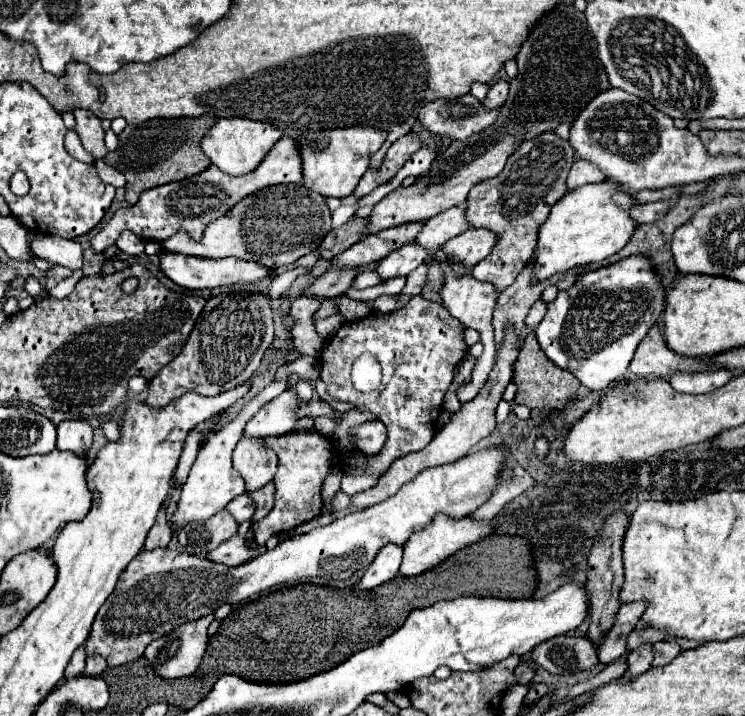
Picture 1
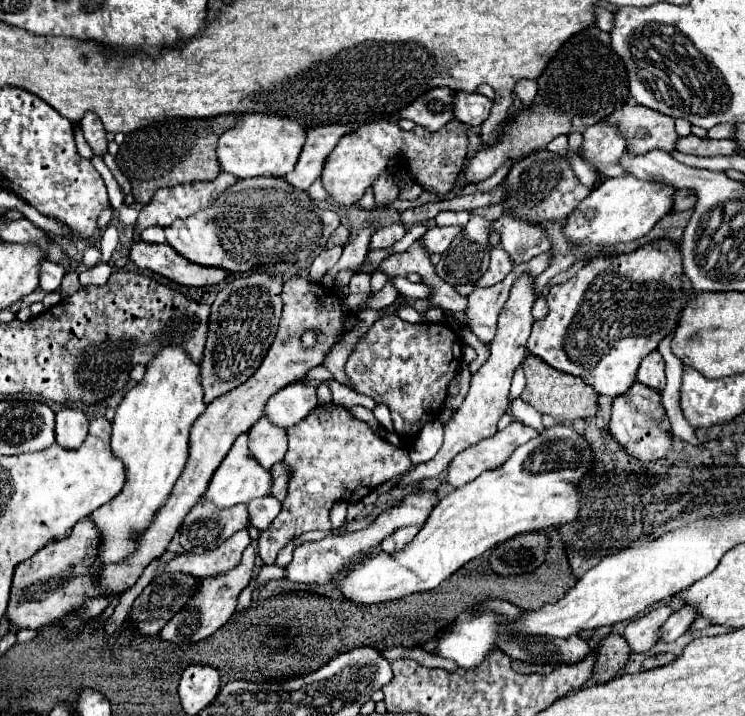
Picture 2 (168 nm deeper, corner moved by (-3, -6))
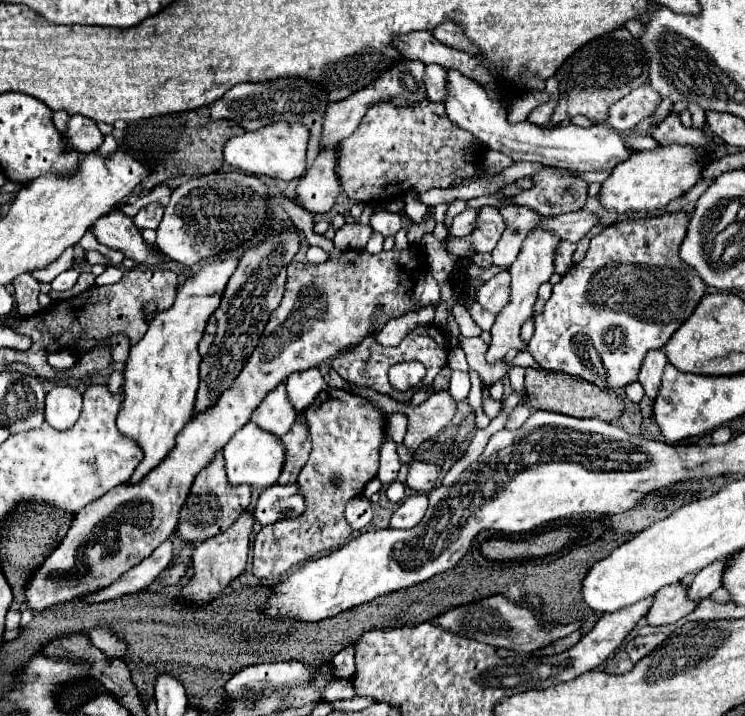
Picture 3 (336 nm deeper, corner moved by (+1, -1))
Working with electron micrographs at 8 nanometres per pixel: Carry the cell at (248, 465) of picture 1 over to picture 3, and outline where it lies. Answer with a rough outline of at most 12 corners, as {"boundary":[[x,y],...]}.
{"boundary":[[285,383],[267,393],[251,421],[283,437],[295,423]]}

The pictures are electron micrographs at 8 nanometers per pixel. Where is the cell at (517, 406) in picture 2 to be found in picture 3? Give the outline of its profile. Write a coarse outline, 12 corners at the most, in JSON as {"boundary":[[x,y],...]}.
{"boundary":[[513,367],[509,373],[513,391],[523,389],[525,369]]}

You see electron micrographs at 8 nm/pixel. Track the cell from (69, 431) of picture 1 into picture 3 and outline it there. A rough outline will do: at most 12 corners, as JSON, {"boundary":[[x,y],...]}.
{"boundary":[[55,385],[45,397],[45,421],[65,431],[81,413],[81,393]]}

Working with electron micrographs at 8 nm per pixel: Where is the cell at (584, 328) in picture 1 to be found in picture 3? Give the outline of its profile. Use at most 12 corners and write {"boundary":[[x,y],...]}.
{"boundary":[[689,215],[621,221],[553,285],[529,353],[633,383],[707,291]]}

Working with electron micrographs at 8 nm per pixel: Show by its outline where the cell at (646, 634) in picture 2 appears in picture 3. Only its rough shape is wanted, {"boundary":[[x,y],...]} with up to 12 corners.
{"boundary":[[679,581],[655,593],[649,625],[675,623],[701,601]]}

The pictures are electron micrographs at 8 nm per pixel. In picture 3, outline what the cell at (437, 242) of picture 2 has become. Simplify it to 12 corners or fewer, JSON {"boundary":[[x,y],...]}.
{"boundary":[[467,207],[453,219],[449,233],[465,237],[473,233],[477,209]]}

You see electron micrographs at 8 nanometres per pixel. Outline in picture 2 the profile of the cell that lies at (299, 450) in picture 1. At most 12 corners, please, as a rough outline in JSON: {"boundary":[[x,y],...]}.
{"boundary":[[345,408],[287,430],[289,488],[259,556],[329,532],[355,502],[405,474],[407,450]]}

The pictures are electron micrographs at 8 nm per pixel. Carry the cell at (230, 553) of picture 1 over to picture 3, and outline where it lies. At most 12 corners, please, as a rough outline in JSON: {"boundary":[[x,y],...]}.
{"boundary":[[167,539],[109,589],[81,597],[91,605],[137,593],[171,563]]}

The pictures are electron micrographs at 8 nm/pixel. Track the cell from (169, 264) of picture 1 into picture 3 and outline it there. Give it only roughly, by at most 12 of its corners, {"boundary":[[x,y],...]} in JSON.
{"boundary":[[121,211],[91,225],[99,243],[123,251],[143,265],[165,261],[145,245]]}

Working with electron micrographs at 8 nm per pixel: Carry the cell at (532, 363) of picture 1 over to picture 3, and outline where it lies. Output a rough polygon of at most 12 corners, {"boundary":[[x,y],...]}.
{"boundary":[[527,369],[531,407],[613,421],[625,403],[565,373]]}

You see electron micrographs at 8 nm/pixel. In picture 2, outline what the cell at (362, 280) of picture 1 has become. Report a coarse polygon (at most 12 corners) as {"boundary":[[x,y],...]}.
{"boundary":[[395,278],[393,288],[403,298],[425,299],[431,294],[421,282]]}

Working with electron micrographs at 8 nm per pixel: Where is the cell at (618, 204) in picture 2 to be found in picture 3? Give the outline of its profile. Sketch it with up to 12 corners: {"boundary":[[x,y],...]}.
{"boundary":[[637,151],[603,183],[617,213],[663,209],[699,179],[709,153]]}

